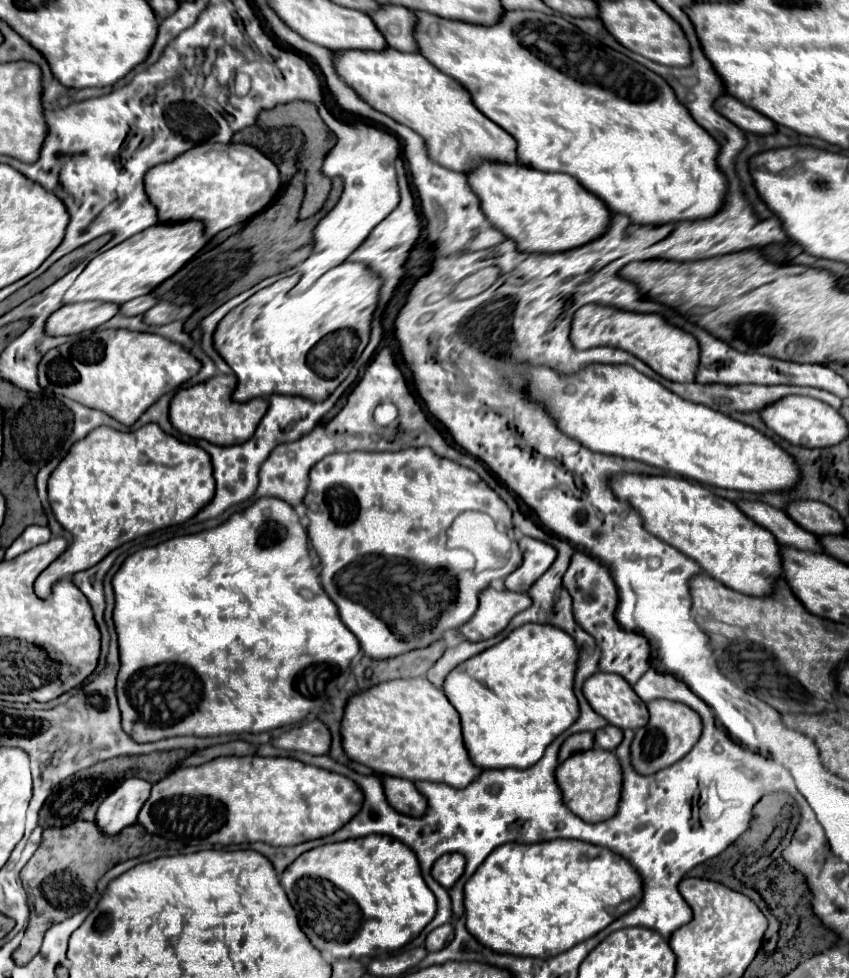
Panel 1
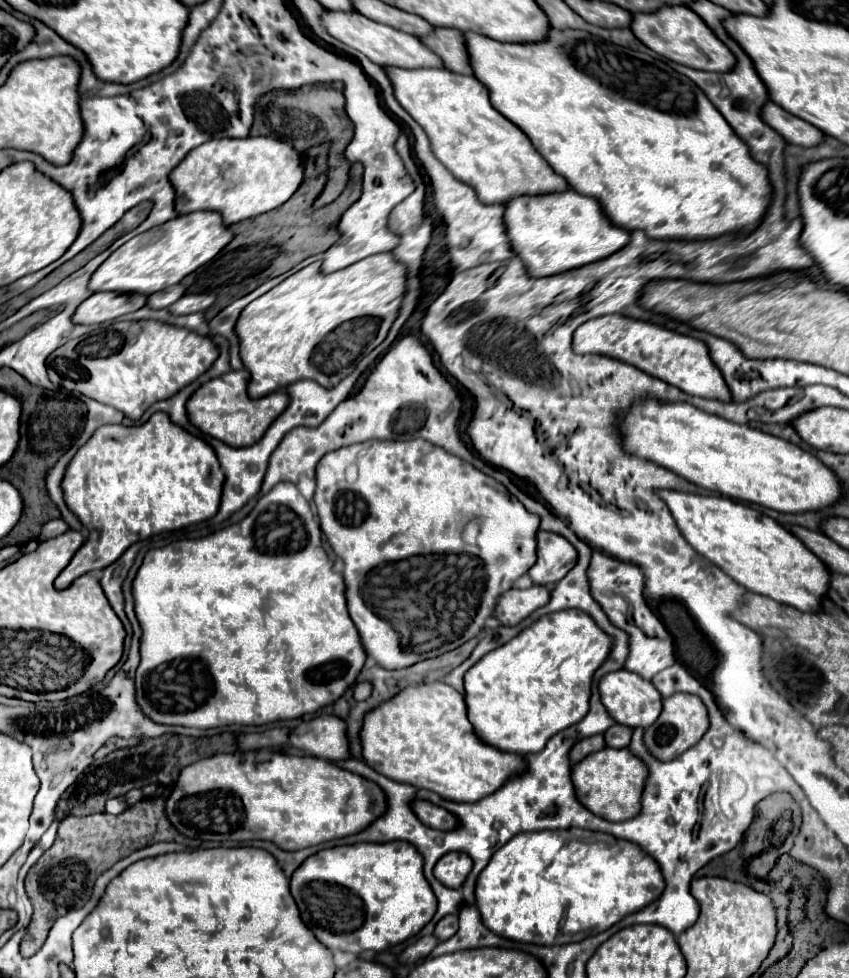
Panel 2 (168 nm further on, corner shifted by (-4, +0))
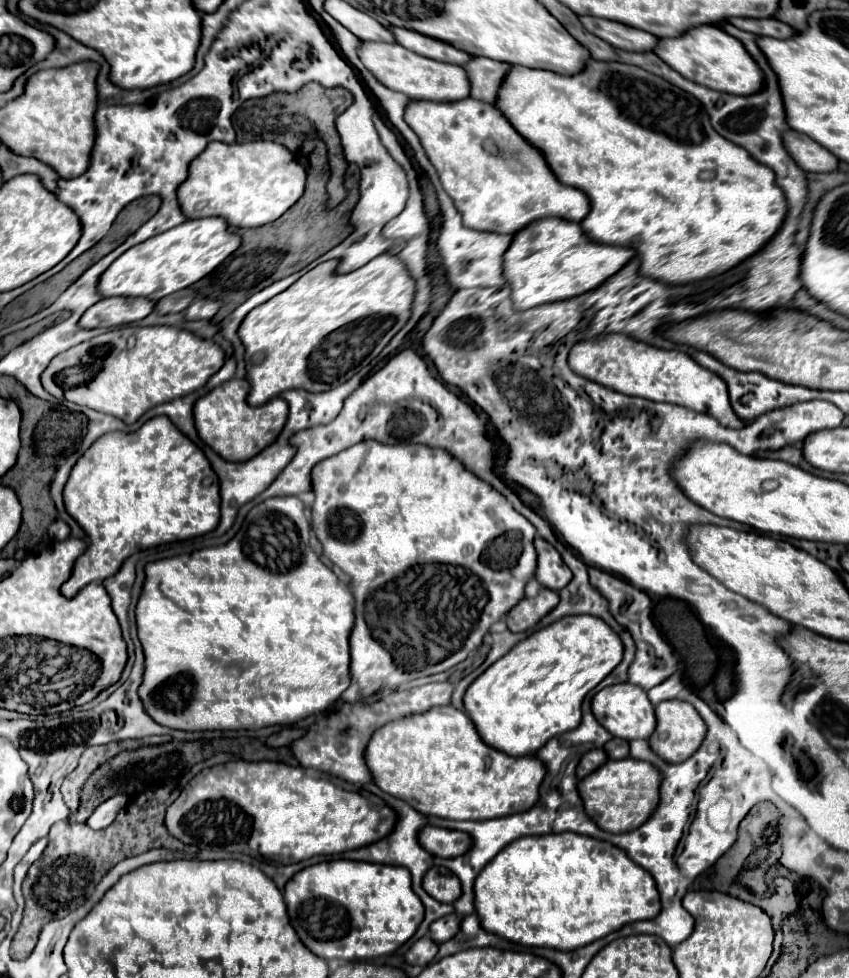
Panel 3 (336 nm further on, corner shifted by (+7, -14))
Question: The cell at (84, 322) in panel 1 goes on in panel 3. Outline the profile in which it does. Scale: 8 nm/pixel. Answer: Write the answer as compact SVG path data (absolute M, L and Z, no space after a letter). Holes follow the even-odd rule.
M101 298L79 320L85 330L93 328L119 328L133 324L153 312L155 302L147 298Z

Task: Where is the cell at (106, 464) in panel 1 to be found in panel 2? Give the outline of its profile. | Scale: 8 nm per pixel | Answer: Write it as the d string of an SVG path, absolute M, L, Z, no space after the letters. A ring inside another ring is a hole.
M156 412L140 426L100 426L76 452L64 476L68 508L88 530L88 538L54 586L68 588L88 572L104 570L134 542L152 534L180 530L210 520L220 508L224 474L214 448L174 424L166 412Z

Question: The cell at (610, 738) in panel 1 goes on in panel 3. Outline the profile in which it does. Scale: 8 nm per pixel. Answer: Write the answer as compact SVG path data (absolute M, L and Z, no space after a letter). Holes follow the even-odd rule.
M611 738L605 746L603 746L607 758L611 760L621 760L621 758L627 758L629 756L629 742L627 740L621 740L621 738Z

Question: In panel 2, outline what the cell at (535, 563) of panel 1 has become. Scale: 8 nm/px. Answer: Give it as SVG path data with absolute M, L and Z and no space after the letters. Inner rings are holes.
M538 532L538 560L530 568L530 576L536 584L552 586L560 582L576 564L578 552L574 546L560 534Z

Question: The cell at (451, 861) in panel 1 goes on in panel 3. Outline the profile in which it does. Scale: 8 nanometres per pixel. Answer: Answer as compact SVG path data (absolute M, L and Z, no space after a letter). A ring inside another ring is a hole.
M433 866L423 876L423 888L425 892L445 904L453 904L461 896L461 882L459 878L443 866Z

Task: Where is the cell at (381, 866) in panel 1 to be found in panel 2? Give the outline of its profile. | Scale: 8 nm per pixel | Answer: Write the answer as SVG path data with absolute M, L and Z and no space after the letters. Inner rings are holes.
M408 842L352 844L320 850L300 864L292 874L290 890L300 908L304 924L330 950L360 954L364 950L384 950L418 934L436 912L436 896L422 872L422 856Z

